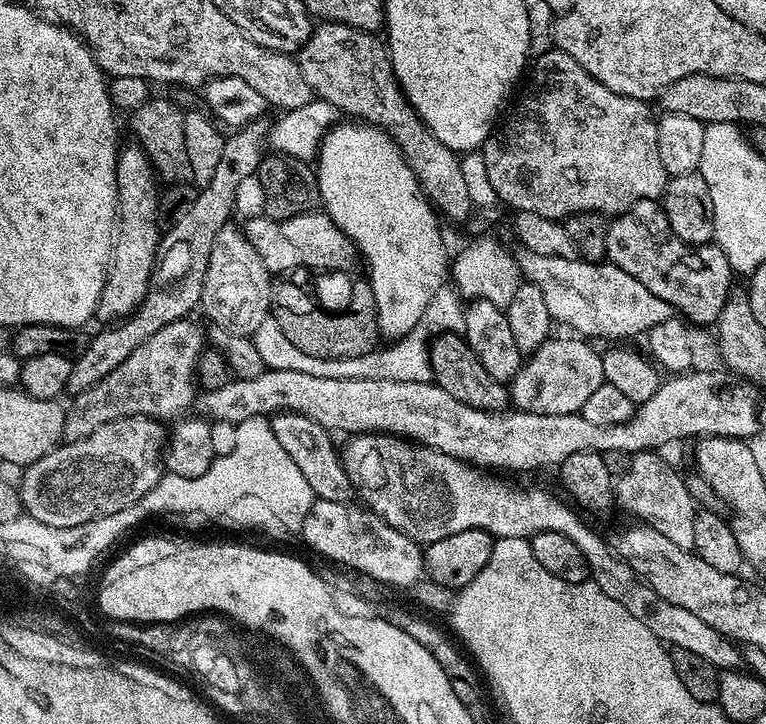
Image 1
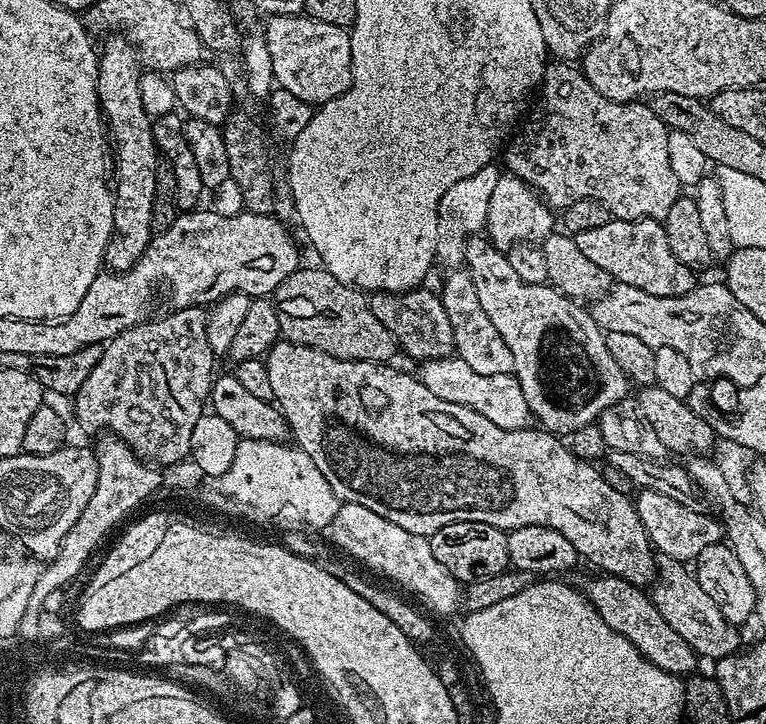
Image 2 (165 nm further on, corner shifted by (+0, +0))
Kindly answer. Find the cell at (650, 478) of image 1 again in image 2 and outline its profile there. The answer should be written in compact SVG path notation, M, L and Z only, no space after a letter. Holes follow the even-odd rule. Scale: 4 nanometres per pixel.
M645 488L637 491L634 503L638 510L638 518L648 535L648 541L659 555L669 556L681 562L692 562L706 546L721 543L722 524L715 515L707 516L696 508L691 508L688 502L675 496L658 494L654 490Z

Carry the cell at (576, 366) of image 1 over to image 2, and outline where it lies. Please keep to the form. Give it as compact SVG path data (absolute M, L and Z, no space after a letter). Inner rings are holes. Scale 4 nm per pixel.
M455 355L423 361L419 368L418 375L422 386L426 386L426 390L431 390L438 398L446 398L446 402L454 402L458 406L478 410L478 414L490 418L494 426L502 426L506 430L518 430L529 427L533 419L530 406L526 402L526 394L522 394L522 386L512 372L478 374Z

